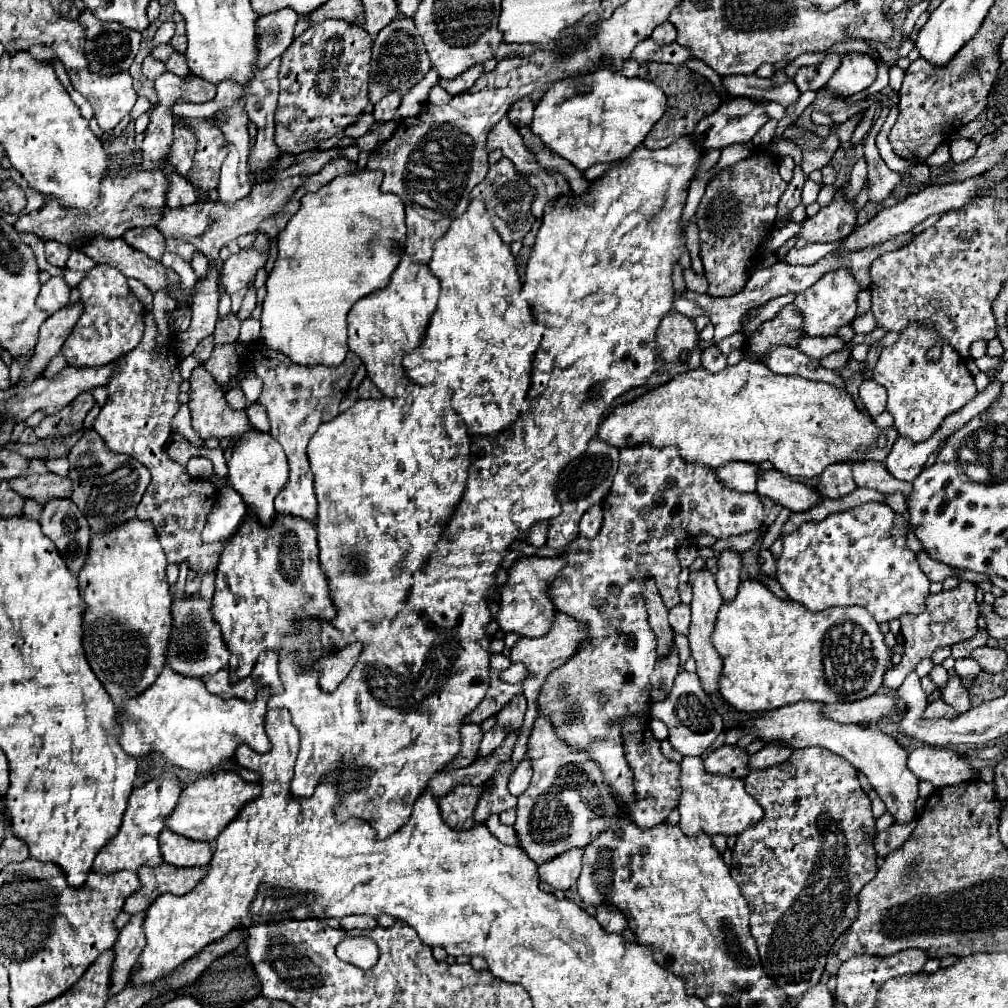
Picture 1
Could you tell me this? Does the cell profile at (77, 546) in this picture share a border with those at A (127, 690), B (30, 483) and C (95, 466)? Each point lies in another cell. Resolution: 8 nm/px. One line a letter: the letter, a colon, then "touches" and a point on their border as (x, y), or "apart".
A: touches (87, 554)
B: touches (54, 498)
C: touches (82, 513)

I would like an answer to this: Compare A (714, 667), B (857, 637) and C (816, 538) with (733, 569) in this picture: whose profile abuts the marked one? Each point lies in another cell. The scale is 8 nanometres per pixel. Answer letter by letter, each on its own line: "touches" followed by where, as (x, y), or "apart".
A: touches (717, 587)
B: touches (736, 593)
C: apart

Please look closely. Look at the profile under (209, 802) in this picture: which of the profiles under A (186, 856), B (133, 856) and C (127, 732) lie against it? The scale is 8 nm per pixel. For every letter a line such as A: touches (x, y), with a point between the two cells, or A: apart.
A: touches (185, 835)
B: touches (174, 807)
C: touches (208, 773)

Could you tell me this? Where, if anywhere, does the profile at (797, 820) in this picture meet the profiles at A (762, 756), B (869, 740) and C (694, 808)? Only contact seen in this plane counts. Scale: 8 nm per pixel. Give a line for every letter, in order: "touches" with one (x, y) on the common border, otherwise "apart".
A: touches (774, 765)
B: touches (832, 753)
C: touches (757, 802)

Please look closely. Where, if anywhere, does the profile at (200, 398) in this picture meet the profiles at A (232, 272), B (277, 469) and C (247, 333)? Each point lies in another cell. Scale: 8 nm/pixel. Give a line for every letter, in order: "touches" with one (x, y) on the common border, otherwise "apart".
A: apart
B: touches (243, 433)
C: apart

